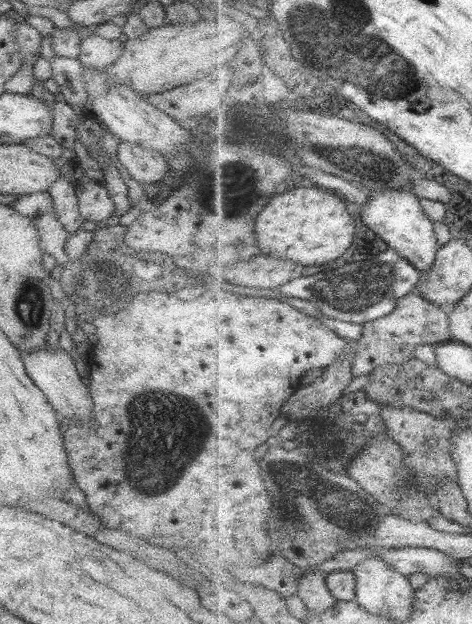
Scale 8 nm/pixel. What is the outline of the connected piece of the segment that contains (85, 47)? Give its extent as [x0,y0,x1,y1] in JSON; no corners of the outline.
[78,33,123,68]

